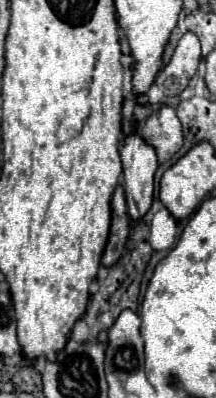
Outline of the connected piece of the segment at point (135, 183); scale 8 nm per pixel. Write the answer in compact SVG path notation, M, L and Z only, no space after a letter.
M135 131L125 137L121 149L125 199L131 219L137 223L153 203L153 179L157 171L155 149L149 147Z

